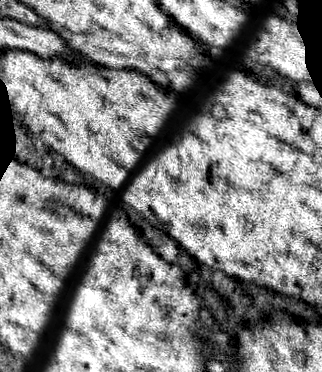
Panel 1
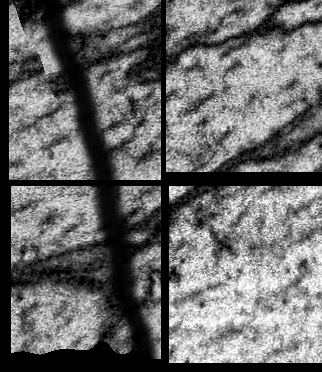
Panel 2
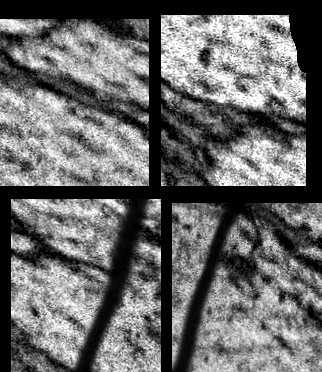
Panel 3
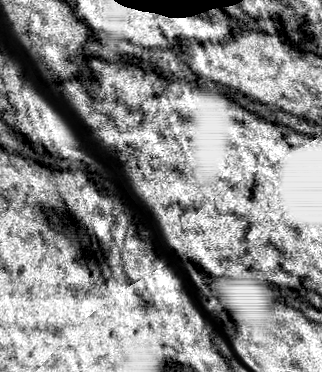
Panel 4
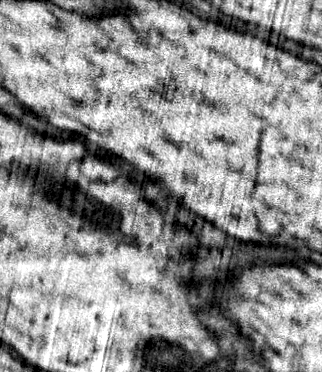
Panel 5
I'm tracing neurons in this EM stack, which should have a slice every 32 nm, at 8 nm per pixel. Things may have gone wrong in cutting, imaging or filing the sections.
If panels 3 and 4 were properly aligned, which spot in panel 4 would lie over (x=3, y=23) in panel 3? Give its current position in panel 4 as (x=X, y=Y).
(x=193, y=31)

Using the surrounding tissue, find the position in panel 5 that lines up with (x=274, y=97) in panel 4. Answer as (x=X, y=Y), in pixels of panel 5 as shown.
(x=307, y=34)

